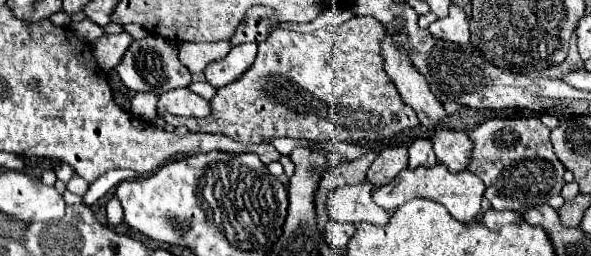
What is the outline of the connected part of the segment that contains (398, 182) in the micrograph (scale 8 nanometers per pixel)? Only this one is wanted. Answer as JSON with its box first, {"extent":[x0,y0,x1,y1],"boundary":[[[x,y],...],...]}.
{"extent":[371,164,485,222],"boundary":[[[437,164],[431,170],[423,170],[423,168],[411,170],[411,168],[405,168],[387,186],[375,188],[371,196],[373,196],[373,202],[379,204],[381,208],[385,208],[387,212],[397,210],[403,202],[413,200],[413,198],[435,200],[435,202],[443,204],[449,210],[449,214],[453,214],[453,218],[457,218],[459,222],[469,222],[481,210],[483,190],[485,190],[485,186],[483,186],[481,178],[477,178],[475,174],[471,174],[467,170],[463,174],[451,174],[443,164]]]}

